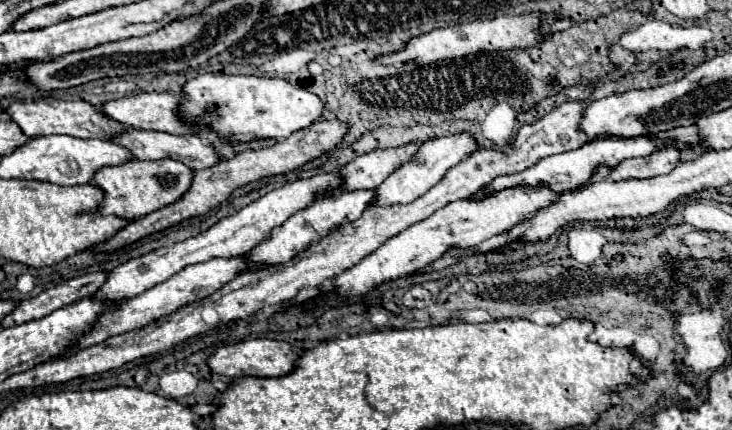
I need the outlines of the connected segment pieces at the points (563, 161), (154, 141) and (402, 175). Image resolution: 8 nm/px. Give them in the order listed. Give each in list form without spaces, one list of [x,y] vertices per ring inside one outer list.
[[[637,136],[637,138],[607,138],[607,140],[597,140],[597,142],[589,142],[577,150],[569,150],[565,154],[555,154],[549,158],[541,158],[541,162],[537,162],[537,166],[531,166],[529,170],[517,172],[517,174],[505,174],[501,178],[495,178],[489,186],[481,188],[477,194],[471,196],[471,200],[481,200],[493,192],[501,192],[505,188],[513,188],[513,186],[545,186],[549,190],[555,192],[563,192],[563,190],[573,190],[581,184],[587,184],[591,180],[591,176],[595,174],[597,166],[609,166],[615,168],[619,162],[627,160],[627,158],[639,158],[639,156],[649,156],[657,150],[663,148],[677,148],[677,150],[687,150],[691,148],[691,144],[679,142],[675,138],[657,138],[657,136]]]
[[[127,130],[113,138],[113,142],[125,146],[139,160],[161,160],[173,158],[183,162],[193,170],[203,170],[221,160],[219,152],[211,144],[203,144],[203,140],[195,134],[191,136],[175,136],[155,130]]]
[[[467,132],[455,134],[455,136],[443,136],[443,138],[425,142],[421,146],[421,150],[417,150],[417,154],[409,162],[399,166],[393,174],[389,174],[389,178],[385,178],[385,182],[381,182],[381,186],[375,188],[377,202],[373,202],[373,204],[375,206],[393,206],[393,204],[409,204],[409,202],[417,200],[431,186],[435,186],[447,174],[449,168],[453,168],[457,162],[465,160],[475,150],[477,150],[477,144],[475,144],[473,136],[469,136]]]

